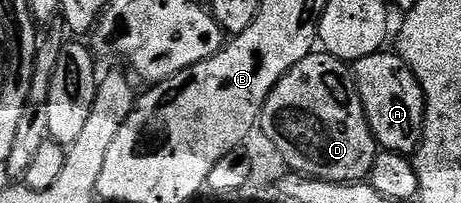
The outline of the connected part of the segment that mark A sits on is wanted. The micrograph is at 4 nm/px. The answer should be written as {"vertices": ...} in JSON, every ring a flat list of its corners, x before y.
{"vertices":[[385,53,363,56,363,60,352,63,351,73,378,147,385,152,409,156,421,145,421,133,425,127,425,97,419,80,400,54]]}

